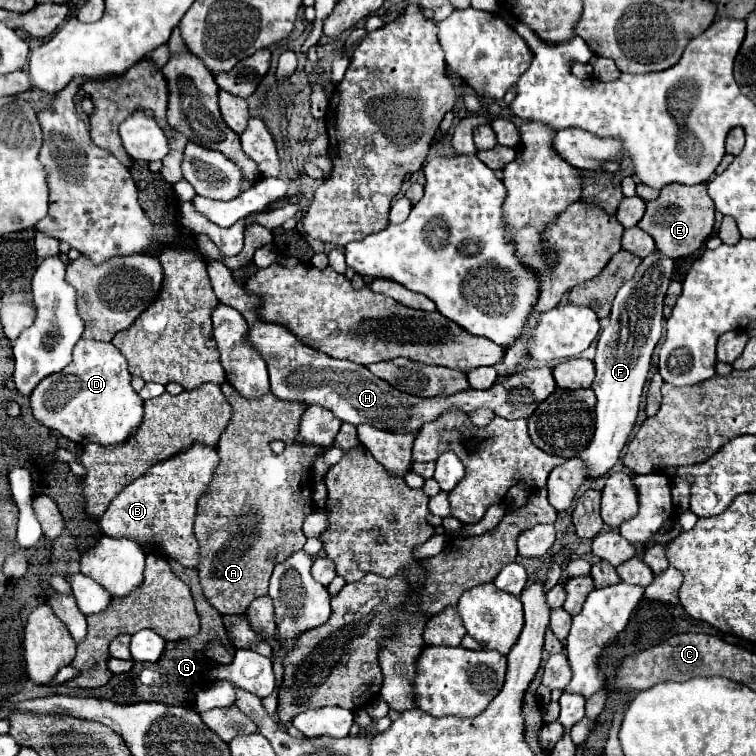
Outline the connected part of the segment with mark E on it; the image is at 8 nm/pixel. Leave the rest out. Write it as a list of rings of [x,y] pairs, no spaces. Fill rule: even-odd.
[[[668,184],[660,190],[660,196],[646,204],[646,214],[638,222],[638,228],[648,232],[656,248],[668,258],[684,258],[694,254],[714,230],[714,204],[708,196],[706,184]]]

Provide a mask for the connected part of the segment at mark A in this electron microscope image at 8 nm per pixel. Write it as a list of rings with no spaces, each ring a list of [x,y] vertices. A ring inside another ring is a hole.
[[[228,382],[222,384],[222,392],[224,392],[226,400],[228,400],[230,406],[232,406],[232,420],[230,420],[226,432],[224,432],[224,434],[220,436],[220,440],[218,440],[216,450],[218,450],[218,456],[220,456],[220,464],[218,464],[218,468],[216,468],[216,472],[214,472],[214,478],[212,478],[212,482],[208,484],[206,492],[204,492],[204,494],[200,496],[200,500],[198,500],[198,512],[196,512],[196,522],[194,522],[194,534],[196,534],[198,544],[200,544],[200,560],[202,560],[202,562],[200,562],[200,566],[198,566],[198,572],[200,572],[200,584],[202,584],[204,596],[208,598],[208,602],[210,602],[222,616],[226,616],[226,614],[246,614],[246,610],[248,610],[248,606],[250,606],[250,602],[252,602],[254,598],[266,596],[266,594],[268,594],[268,582],[270,582],[270,576],[272,576],[272,570],[274,570],[274,564],[268,562],[268,554],[276,552],[276,562],[284,562],[288,556],[292,556],[292,552],[300,550],[300,548],[306,544],[306,536],[304,536],[304,532],[302,532],[302,524],[304,524],[308,512],[316,510],[316,504],[314,504],[314,498],[312,498],[312,490],[314,490],[312,462],[314,462],[314,458],[316,458],[318,454],[324,454],[326,448],[312,448],[312,444],[296,444],[296,440],[294,440],[294,438],[296,438],[296,428],[300,426],[300,416],[304,414],[306,404],[288,404],[288,402],[284,402],[284,400],[272,396],[270,392],[264,394],[264,396],[260,396],[260,398],[248,400],[248,398],[240,396]],[[272,440],[282,440],[282,442],[286,444],[286,446],[284,446],[284,452],[274,454],[272,448],[270,448],[270,442],[272,442]]]

